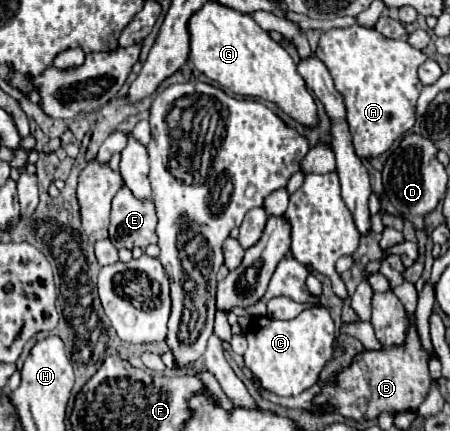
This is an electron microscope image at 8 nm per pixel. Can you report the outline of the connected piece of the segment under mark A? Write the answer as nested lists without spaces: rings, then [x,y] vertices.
[[[357,24],[323,32],[315,56],[327,66],[335,80],[335,88],[345,98],[347,122],[359,158],[369,160],[381,156],[395,140],[401,140],[413,128],[415,102],[423,88],[417,78],[417,68],[427,60],[423,50],[403,40],[385,38],[373,28]]]

